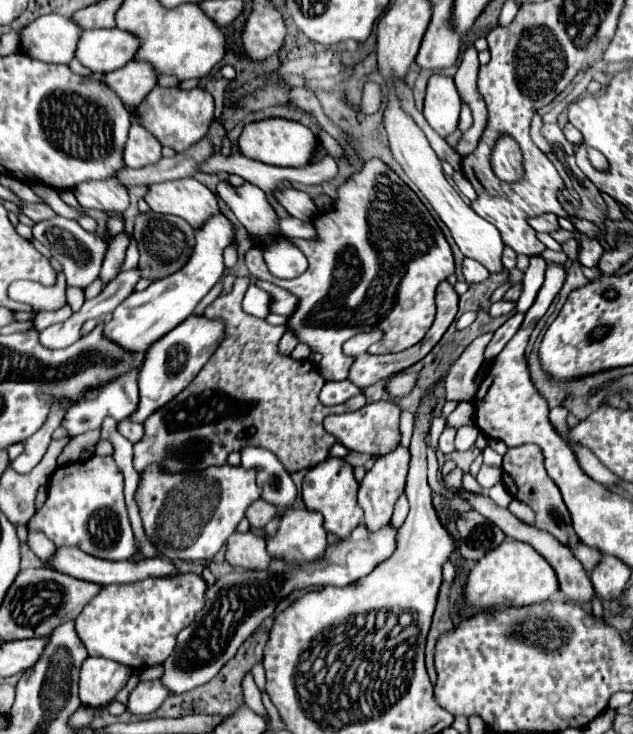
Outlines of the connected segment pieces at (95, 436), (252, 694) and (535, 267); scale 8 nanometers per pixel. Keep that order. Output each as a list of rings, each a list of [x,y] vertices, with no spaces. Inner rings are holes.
[[[96,429],[74,437],[57,458],[58,467],[76,462],[84,447],[96,444],[100,440],[100,432],[100,429]]]
[[[245,673],[243,677],[243,695],[245,695],[245,703],[259,715],[265,715],[265,707],[261,703],[261,691],[253,681],[253,673]]]
[[[531,257],[531,265],[527,267],[527,271],[525,271],[525,275],[523,275],[523,281],[521,281],[523,291],[521,291],[521,297],[519,297],[519,301],[517,301],[517,311],[525,313],[525,311],[533,305],[535,295],[537,295],[537,291],[539,291],[541,285],[543,285],[545,267],[547,267],[547,263],[545,263],[543,257]]]

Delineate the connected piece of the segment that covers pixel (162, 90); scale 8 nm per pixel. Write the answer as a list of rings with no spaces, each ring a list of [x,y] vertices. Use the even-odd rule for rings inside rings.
[[[155,87],[137,107],[137,111],[141,115],[141,125],[149,129],[161,141],[161,145],[173,147],[175,151],[185,151],[209,131],[213,121],[213,97],[201,87],[191,91],[177,87]]]

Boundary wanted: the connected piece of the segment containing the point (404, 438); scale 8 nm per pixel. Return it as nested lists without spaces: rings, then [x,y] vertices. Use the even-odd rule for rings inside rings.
[[[401,411],[401,443],[409,445],[413,437],[413,415],[409,411]]]

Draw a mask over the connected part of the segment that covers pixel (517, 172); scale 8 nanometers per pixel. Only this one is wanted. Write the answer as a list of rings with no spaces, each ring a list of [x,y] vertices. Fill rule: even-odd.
[[[503,135],[495,141],[495,147],[491,151],[491,167],[493,173],[507,183],[517,183],[523,179],[523,153],[513,137]]]

